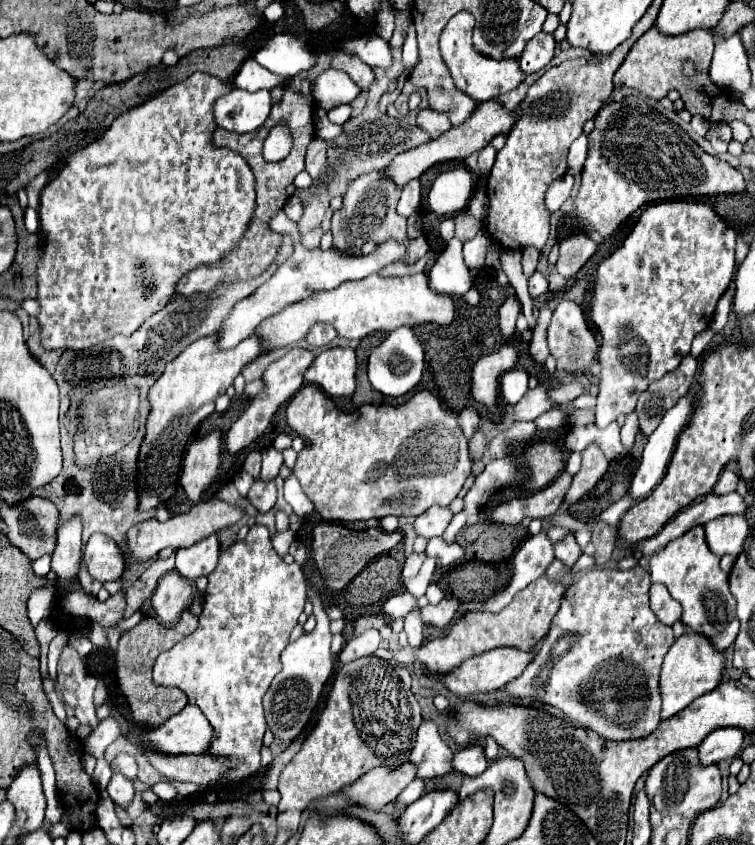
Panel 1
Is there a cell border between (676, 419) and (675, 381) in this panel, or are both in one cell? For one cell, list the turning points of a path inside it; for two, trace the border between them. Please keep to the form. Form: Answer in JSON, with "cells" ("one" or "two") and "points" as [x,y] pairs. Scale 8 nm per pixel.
{"cells":"two","points":[[649,437],[660,425],[666,412],[671,410],[694,388]]}

